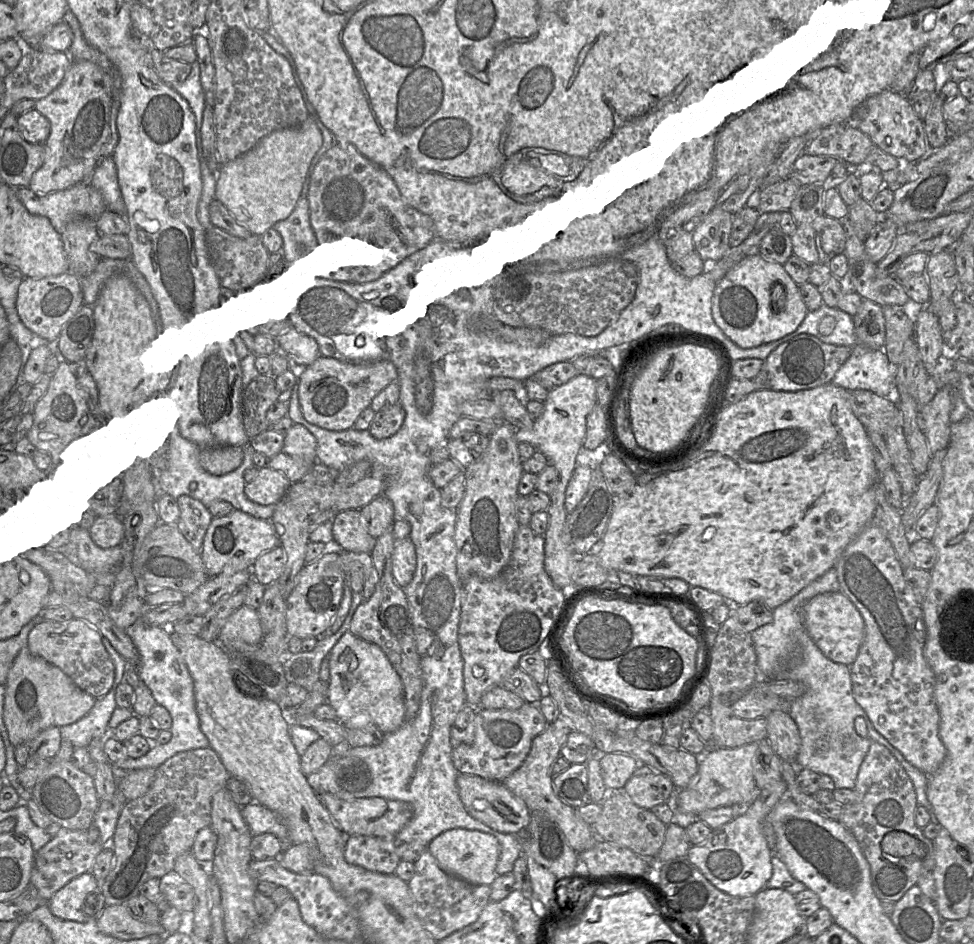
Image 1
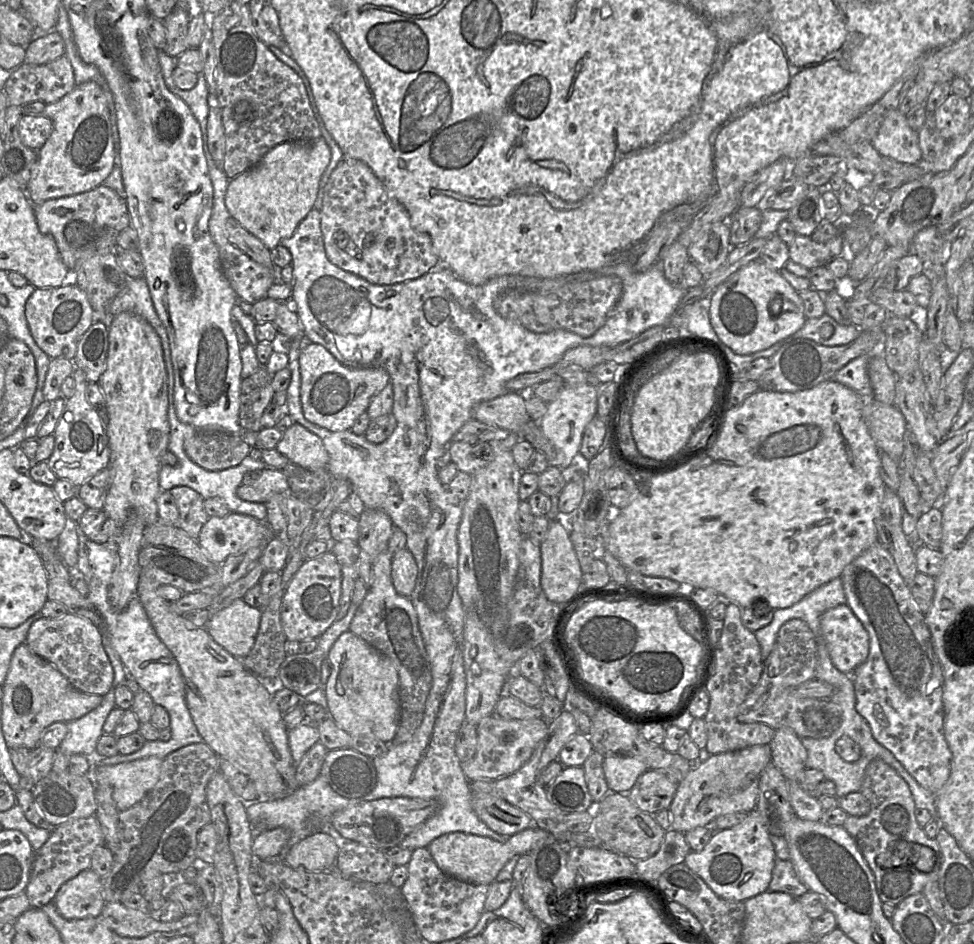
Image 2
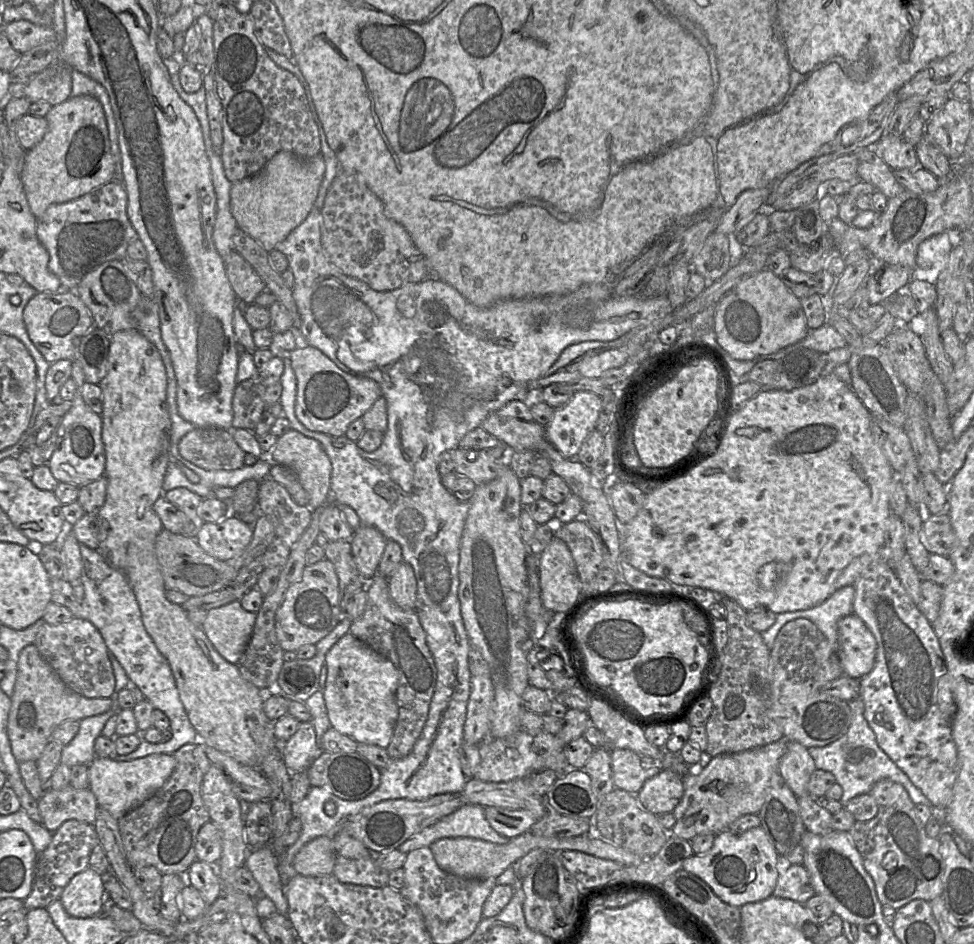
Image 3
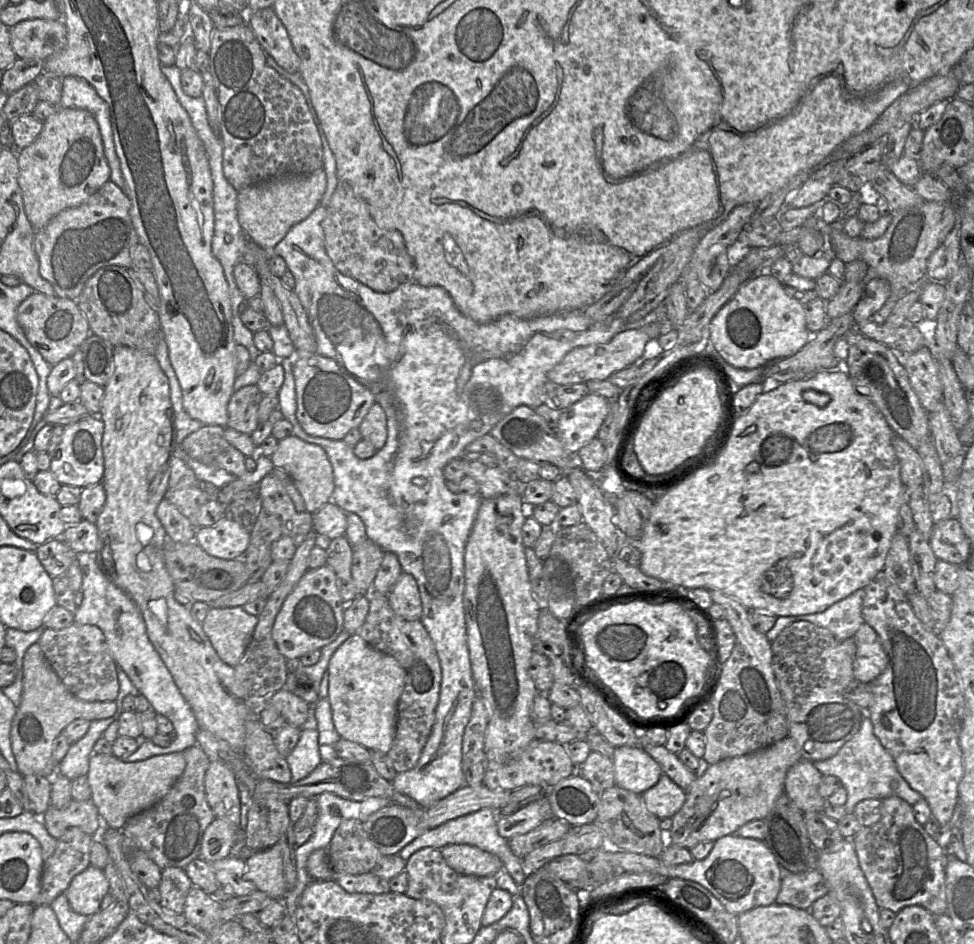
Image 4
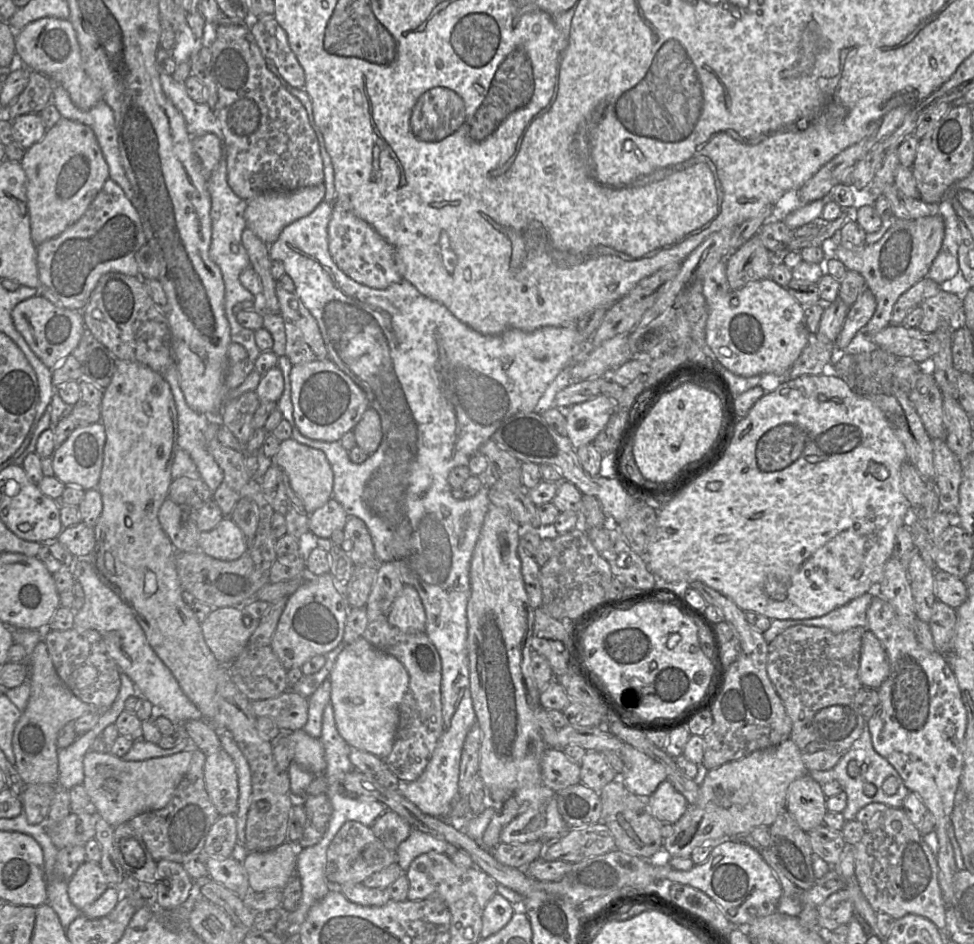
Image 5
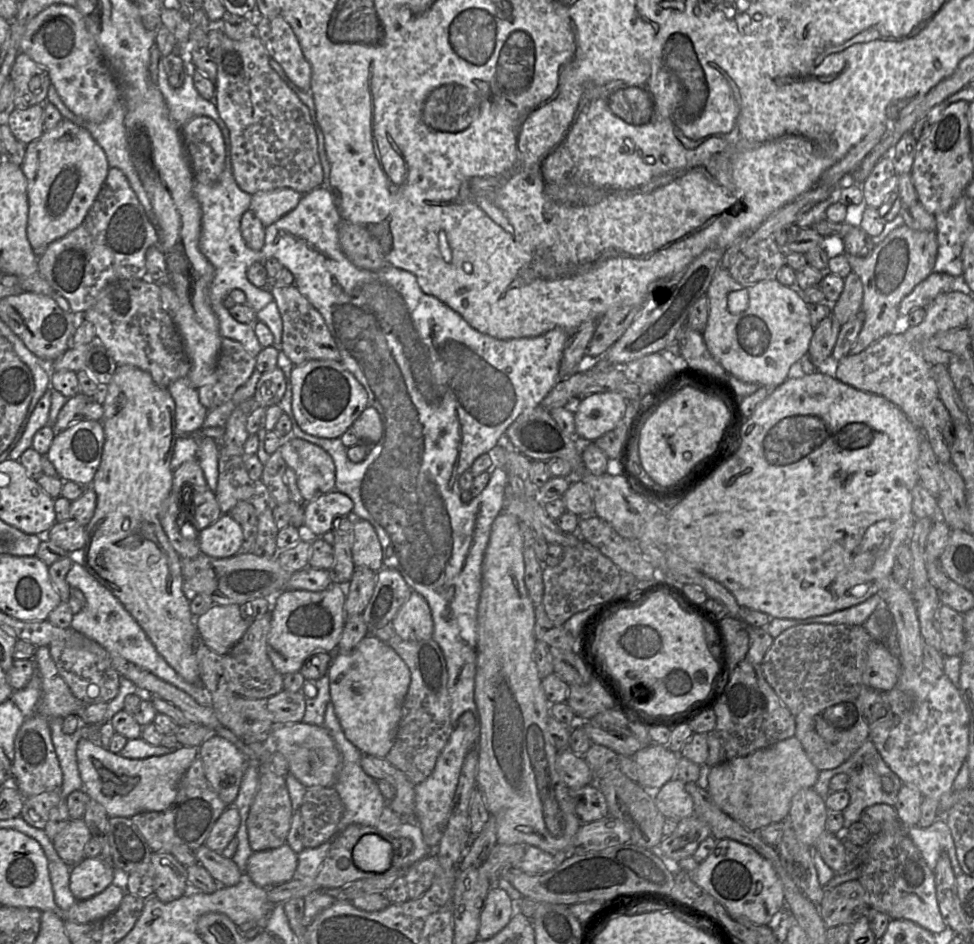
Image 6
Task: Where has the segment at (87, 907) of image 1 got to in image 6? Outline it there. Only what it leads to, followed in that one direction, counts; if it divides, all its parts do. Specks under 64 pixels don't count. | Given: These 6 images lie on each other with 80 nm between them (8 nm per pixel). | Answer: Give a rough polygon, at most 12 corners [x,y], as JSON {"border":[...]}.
{"border":[[103,857],[71,867],[70,890],[85,900],[118,882]]}

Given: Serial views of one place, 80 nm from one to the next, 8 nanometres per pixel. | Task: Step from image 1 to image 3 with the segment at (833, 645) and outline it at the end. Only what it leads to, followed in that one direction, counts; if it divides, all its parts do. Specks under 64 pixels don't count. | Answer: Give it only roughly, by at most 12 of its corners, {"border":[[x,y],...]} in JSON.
{"border":[[854,613],[838,622],[844,675],[859,680],[876,658],[877,643]]}

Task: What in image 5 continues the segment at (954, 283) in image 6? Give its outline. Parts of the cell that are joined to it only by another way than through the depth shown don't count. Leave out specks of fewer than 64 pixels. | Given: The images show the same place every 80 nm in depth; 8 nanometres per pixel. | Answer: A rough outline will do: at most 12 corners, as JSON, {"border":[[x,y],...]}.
{"border":[[927,276],[893,306],[890,324],[902,324],[913,308],[937,294],[941,285]]}

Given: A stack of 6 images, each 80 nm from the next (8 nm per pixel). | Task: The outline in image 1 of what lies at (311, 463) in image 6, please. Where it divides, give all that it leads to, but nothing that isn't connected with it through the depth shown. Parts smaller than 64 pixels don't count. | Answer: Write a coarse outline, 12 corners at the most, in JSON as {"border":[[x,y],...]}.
{"border":[[294,422],[283,452],[308,463],[317,461],[315,436]]}

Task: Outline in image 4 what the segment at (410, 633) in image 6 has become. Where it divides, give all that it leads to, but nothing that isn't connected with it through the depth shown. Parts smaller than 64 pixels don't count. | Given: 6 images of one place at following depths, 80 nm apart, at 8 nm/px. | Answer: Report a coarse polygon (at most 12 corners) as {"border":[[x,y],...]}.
{"border":[[402,572],[388,593],[393,611],[407,621],[422,616],[418,585]]}

